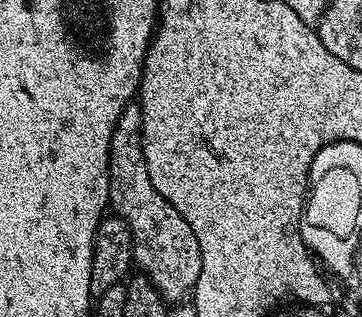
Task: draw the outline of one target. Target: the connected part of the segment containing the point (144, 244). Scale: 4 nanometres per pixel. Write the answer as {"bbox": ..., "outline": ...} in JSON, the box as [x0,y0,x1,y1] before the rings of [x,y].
{"bbox":[109,102,200,301],"outline":[[[138,102],[127,104],[120,114],[116,130],[112,130],[109,207],[113,215],[119,216],[128,226],[134,243],[137,271],[150,279],[163,300],[185,301],[194,291],[196,278],[200,278],[200,242],[196,242],[192,226],[180,218],[180,210],[176,210],[176,206],[172,206],[164,194],[152,186],[152,178],[148,178],[142,149],[142,105]]]}

